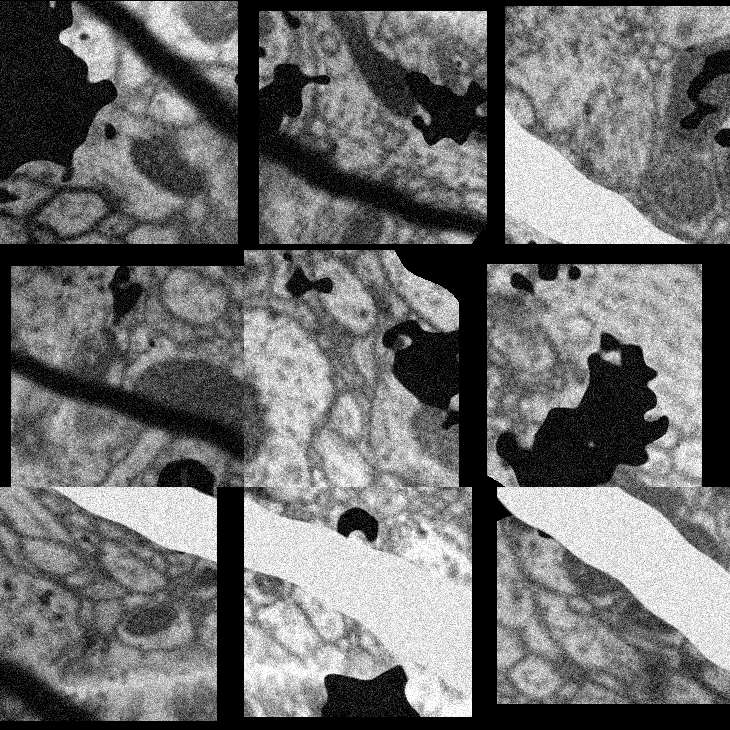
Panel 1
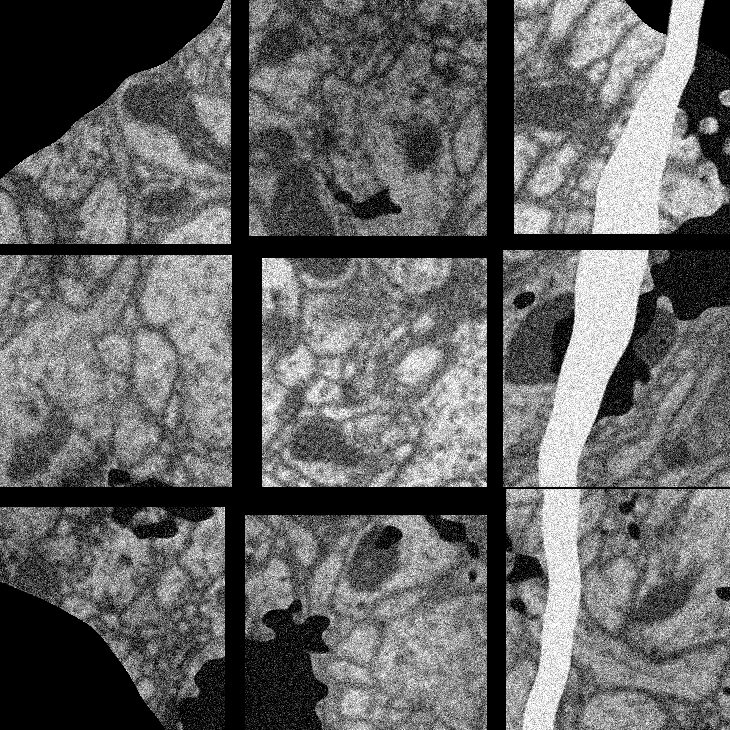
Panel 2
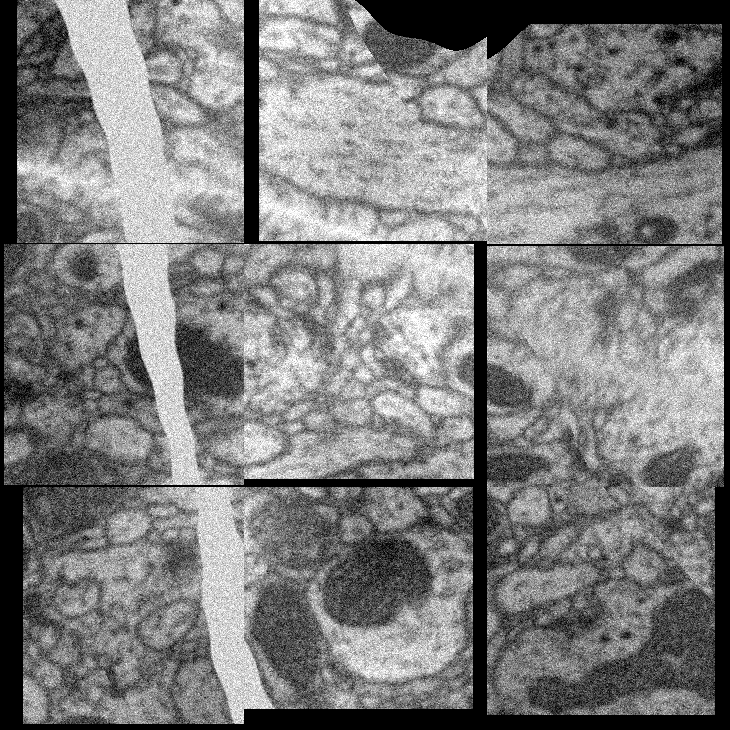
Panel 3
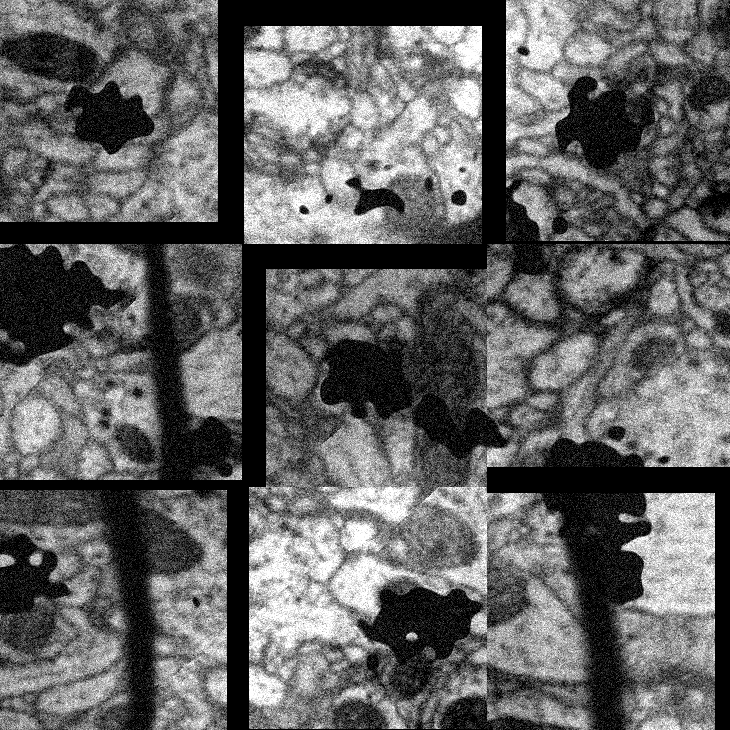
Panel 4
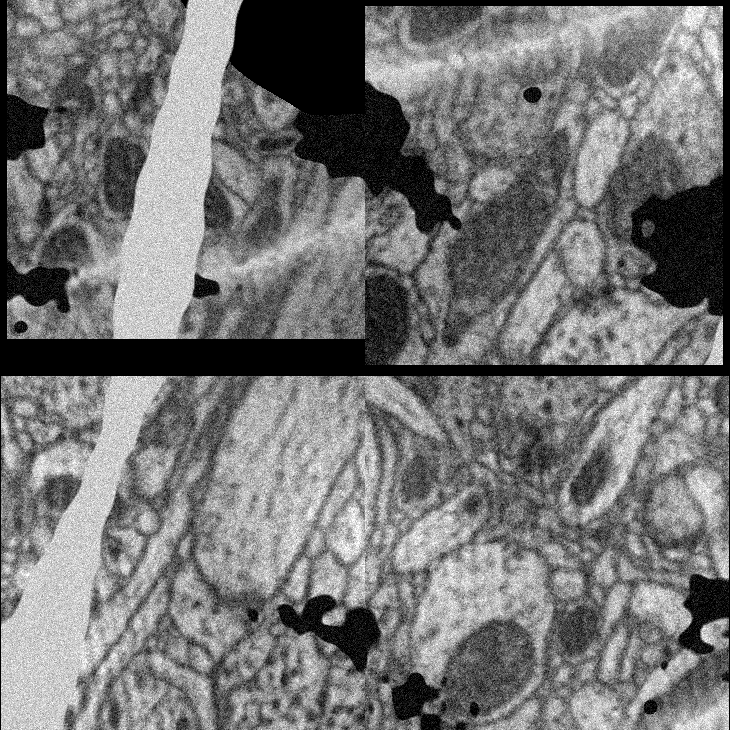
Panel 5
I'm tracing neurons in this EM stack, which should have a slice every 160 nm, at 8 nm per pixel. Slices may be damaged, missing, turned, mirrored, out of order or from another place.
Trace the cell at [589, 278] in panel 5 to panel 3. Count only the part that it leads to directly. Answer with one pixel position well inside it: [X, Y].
[122, 438]

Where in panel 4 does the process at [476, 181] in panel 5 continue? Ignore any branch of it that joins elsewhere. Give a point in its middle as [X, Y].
[89, 693]

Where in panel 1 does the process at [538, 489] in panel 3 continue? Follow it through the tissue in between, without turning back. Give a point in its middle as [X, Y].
[323, 613]

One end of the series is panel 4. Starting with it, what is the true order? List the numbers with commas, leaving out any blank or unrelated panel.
4, 2, 1, 3, 5

